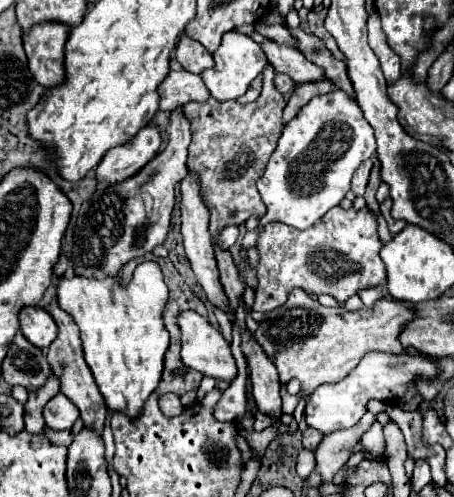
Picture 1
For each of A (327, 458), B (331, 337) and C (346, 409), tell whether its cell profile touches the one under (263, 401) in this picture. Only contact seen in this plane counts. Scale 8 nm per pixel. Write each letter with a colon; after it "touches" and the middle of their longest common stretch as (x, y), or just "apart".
A: apart
B: touches (268, 356)
C: apart

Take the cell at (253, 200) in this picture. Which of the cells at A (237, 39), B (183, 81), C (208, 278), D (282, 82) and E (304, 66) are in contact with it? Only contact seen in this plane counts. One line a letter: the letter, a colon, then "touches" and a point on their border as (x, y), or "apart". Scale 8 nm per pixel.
A: touches (223, 101)
B: touches (196, 101)
C: touches (210, 239)
D: touches (275, 85)
E: touches (273, 68)

